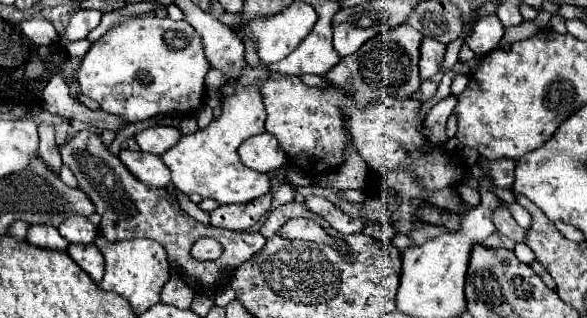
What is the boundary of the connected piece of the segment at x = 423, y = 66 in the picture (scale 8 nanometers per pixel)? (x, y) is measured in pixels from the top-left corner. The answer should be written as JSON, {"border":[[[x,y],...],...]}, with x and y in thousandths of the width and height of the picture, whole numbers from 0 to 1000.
{"border":[[[721,123],[717,192],[714,192],[717,248],[731,248],[741,230],[748,230],[755,179],[758,179],[758,142],[751,142],[748,129],[738,129],[738,123]]]}

